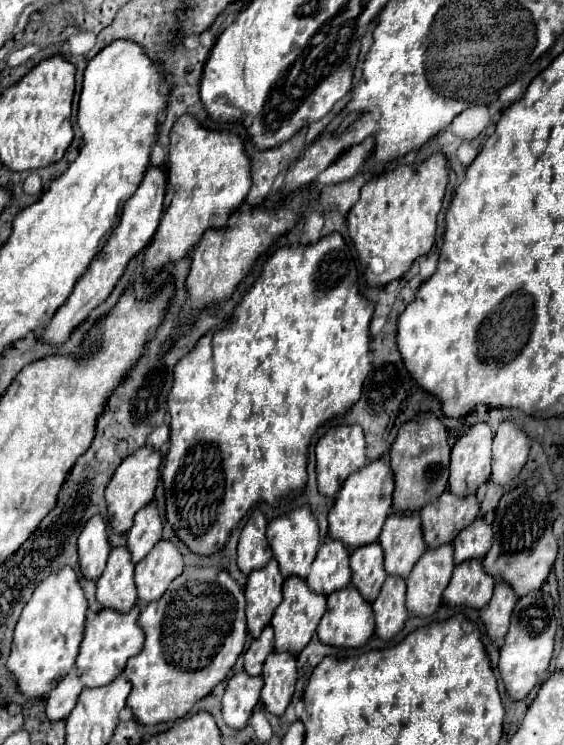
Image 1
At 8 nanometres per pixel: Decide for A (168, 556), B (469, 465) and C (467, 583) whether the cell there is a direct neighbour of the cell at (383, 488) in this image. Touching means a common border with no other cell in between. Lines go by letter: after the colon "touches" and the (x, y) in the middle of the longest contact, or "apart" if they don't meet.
A: apart
B: apart
C: apart

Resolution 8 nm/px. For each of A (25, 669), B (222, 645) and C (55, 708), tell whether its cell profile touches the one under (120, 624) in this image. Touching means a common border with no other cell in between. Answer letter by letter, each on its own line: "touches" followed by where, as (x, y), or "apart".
A: touches (82, 640)
B: touches (144, 639)
C: touches (80, 678)

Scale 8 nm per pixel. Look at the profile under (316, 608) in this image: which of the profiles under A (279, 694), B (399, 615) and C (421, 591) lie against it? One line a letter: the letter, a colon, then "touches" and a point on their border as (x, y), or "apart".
A: touches (285, 651)
B: apart
C: apart

